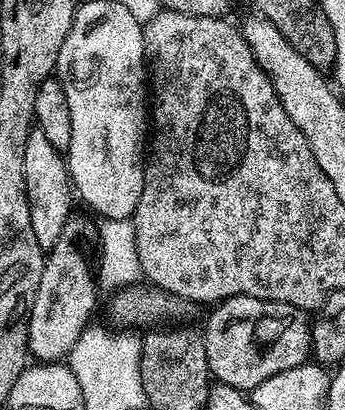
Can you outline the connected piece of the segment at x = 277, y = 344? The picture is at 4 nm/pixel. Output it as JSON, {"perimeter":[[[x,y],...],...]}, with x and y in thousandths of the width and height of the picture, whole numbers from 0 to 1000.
{"perimeter":[[[664,724],[620,754],[629,756],[609,768],[588,820],[609,912],[638,937],[728,954],[762,924],[786,924],[809,905],[843,905],[843,895],[899,878],[901,773],[887,756],[736,724]]]}

